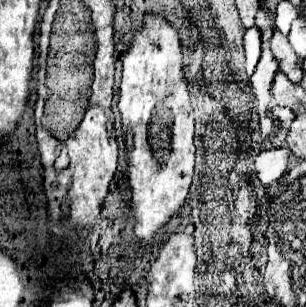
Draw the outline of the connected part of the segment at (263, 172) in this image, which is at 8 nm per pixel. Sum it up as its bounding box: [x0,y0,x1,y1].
[254,147,290,185]

